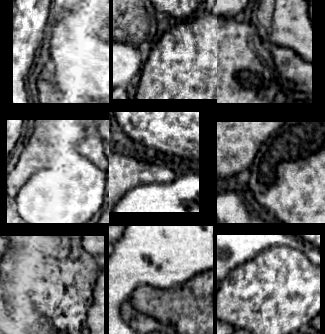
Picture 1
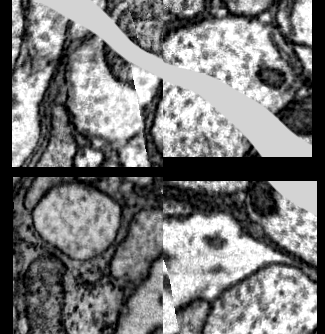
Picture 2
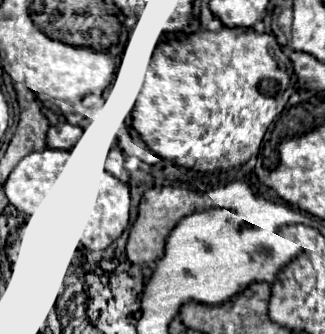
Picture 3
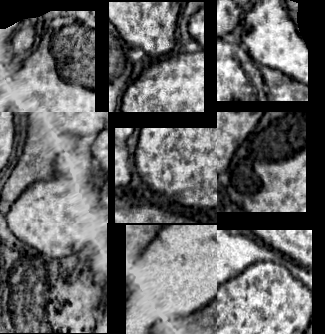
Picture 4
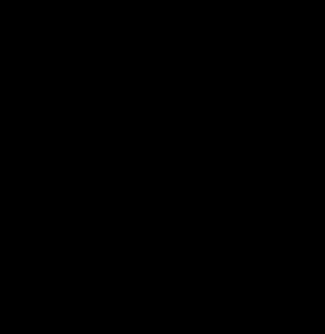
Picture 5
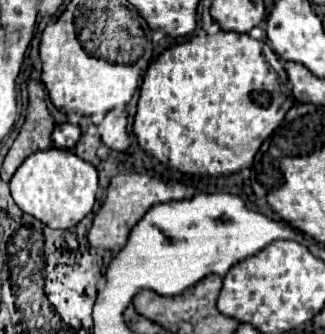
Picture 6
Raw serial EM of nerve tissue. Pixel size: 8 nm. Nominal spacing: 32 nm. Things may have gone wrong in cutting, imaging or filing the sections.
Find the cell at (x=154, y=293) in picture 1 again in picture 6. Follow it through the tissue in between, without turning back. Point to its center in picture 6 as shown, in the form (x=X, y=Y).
(x=198, y=306)

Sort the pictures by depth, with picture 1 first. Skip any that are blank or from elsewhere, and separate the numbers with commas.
1, 3, 2, 6, 4

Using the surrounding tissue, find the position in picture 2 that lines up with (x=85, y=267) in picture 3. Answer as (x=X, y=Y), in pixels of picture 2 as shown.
(x=63, y=276)

